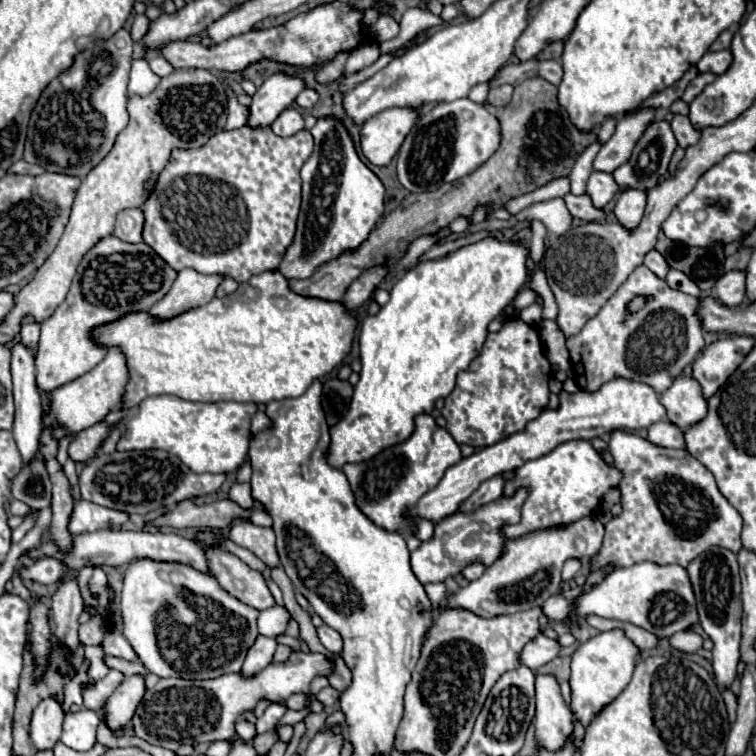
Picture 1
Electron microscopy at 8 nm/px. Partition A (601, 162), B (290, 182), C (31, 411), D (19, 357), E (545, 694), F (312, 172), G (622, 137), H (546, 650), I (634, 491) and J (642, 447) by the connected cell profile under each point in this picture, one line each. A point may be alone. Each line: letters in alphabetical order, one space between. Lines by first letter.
A G
B
C D
E
F
H
I J

